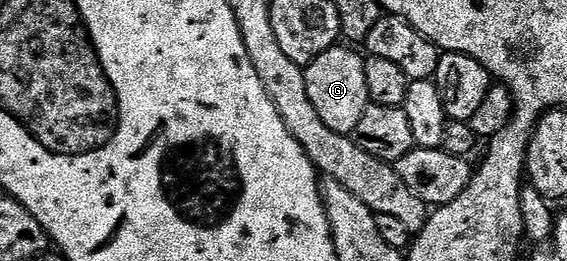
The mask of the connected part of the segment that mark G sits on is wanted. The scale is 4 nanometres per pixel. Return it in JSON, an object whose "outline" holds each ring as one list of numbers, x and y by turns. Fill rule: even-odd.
{"outline":[[337,43,331,49,322,51,318,59,311,61,304,69,306,79,306,95,310,103,314,103,314,111,318,111,318,119,330,127,330,131,351,135,358,127,358,119,369,107,365,58,355,53,355,48,345,47],[348,48,348,49,343,49]]}

